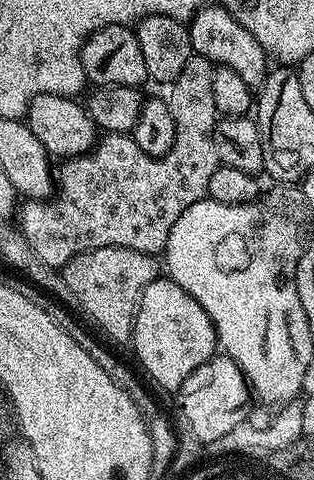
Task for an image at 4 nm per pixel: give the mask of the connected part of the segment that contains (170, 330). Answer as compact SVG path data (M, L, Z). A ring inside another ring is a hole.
M159 277L144 289L134 318L132 348L138 363L158 387L177 392L193 371L210 362L218 347L218 334L204 309L169 277Z

